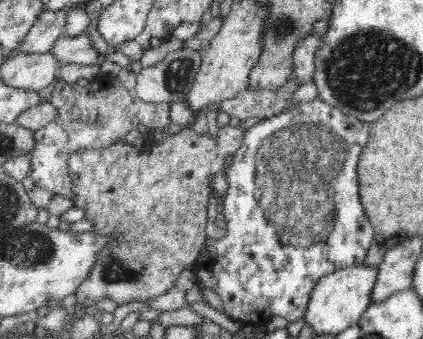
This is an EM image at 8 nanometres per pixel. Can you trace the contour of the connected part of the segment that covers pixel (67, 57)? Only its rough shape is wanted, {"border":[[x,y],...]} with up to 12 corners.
{"border":[[63,33],[50,53],[60,66],[94,65],[100,55],[85,33]]}

